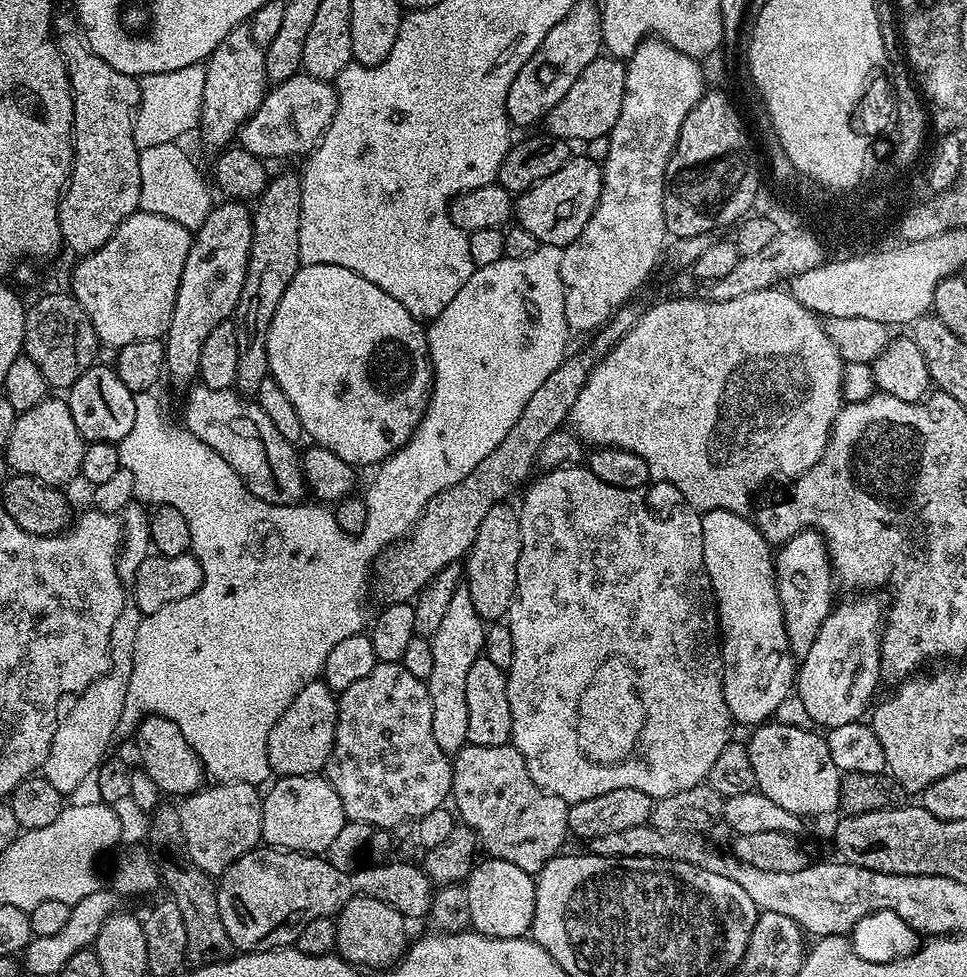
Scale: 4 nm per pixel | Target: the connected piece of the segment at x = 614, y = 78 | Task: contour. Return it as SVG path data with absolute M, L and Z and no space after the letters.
M601 54L596 57L582 74L578 74L578 82L570 86L566 98L550 110L546 117L547 135L557 136L559 140L569 142L587 142L599 136L608 136L622 114L622 98L626 94L626 74L628 69L623 59L611 54Z

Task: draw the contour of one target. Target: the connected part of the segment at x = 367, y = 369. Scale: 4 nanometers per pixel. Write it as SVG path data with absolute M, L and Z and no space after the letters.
M305 264L296 271L290 286L286 286L286 294L282 294L278 310L274 310L274 318L268 331L268 371L271 379L276 380L282 386L282 390L286 390L286 398L294 402L298 418L302 418L307 439L313 445L329 448L338 458L342 458L342 462L353 466L379 465L389 456L393 456L399 448L403 448L404 443L420 425L432 391L432 362L428 359L428 338L421 321L412 316L410 310L406 310L406 306L398 302L398 298L390 298L386 290L374 286L374 282L366 282L362 274L354 274L354 270L346 270L346 266L333 264Z

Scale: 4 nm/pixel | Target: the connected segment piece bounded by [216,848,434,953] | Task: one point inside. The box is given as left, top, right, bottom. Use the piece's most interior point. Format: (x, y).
(264, 898)

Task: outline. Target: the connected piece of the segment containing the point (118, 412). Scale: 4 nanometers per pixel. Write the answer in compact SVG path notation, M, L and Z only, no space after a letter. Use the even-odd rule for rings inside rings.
M97 362L88 368L86 374L82 374L82 378L78 378L78 382L74 382L71 388L67 389L66 399L70 414L74 414L74 426L78 426L80 437L85 442L119 445L120 440L126 438L126 434L130 434L134 427L134 393L122 386L122 378L118 378L115 367L108 365L107 368L103 362Z

